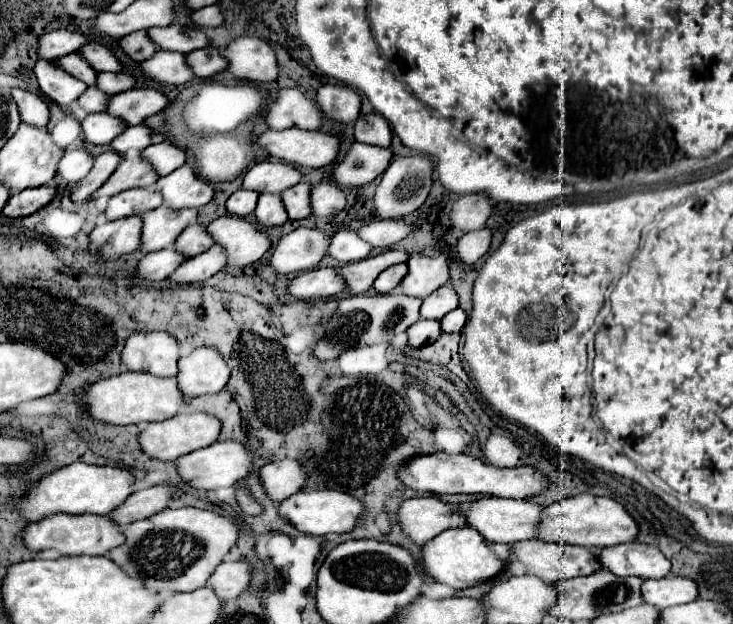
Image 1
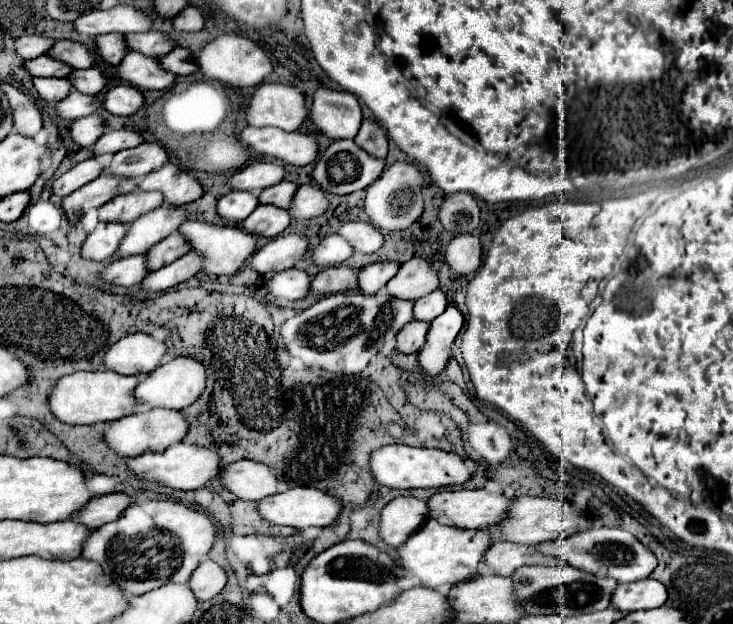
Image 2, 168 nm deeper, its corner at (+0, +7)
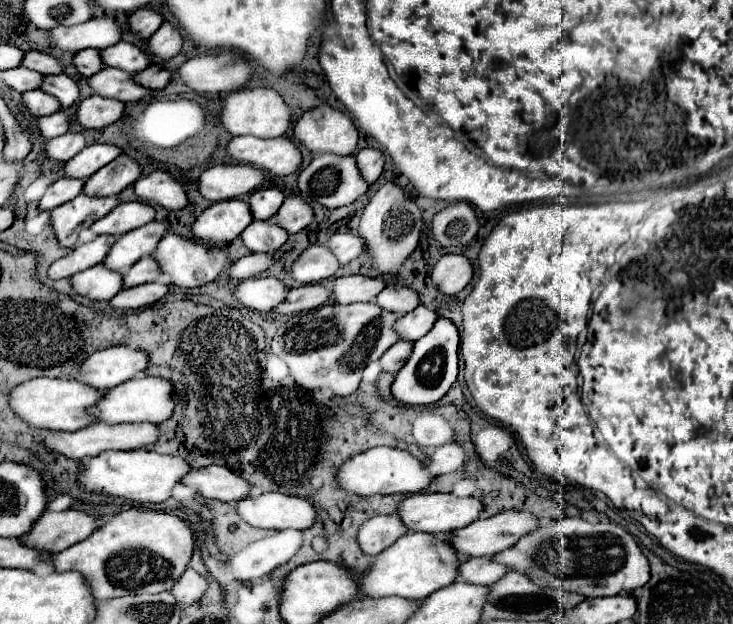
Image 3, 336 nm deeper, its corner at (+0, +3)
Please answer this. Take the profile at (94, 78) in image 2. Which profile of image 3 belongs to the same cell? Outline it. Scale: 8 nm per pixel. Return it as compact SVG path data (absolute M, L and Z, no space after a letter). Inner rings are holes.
M67 74L45 76L43 84L39 84L39 90L55 96L59 100L61 108L69 108L71 104L75 104L79 100L79 88Z

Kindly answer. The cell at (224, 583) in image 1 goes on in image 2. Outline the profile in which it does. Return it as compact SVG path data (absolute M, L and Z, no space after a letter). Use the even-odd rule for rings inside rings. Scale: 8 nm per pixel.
M209 558L197 566L197 570L191 574L191 580L189 580L189 586L195 592L199 602L205 602L217 596L225 584L227 584L227 572Z

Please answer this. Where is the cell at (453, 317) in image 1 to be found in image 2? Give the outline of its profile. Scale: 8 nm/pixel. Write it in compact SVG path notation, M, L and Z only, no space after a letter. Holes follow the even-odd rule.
M447 306L447 310L431 322L427 342L419 352L419 364L429 376L437 376L445 368L449 360L449 348L461 326L463 314L455 306Z

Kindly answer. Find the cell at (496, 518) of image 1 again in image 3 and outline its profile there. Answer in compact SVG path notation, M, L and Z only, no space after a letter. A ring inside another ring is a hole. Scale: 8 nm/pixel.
M411 494L397 504L397 514L403 524L413 532L427 532L427 534L447 534L455 528L463 528L477 520L483 512L483 506L475 498L457 498L453 494Z

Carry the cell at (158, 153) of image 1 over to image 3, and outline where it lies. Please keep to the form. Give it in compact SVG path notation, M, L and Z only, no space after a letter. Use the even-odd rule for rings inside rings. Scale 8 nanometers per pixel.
M121 154L115 160L111 160L107 166L97 170L91 178L87 178L83 186L83 194L87 196L115 196L125 186L133 184L141 176L141 168L135 160Z

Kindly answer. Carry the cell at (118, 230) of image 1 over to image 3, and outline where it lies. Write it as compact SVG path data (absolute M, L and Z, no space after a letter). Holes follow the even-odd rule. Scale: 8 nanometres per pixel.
M97 236L95 240L91 240L87 244L79 244L69 256L59 258L57 262L51 264L51 268L47 272L49 278L51 280L71 278L77 272L83 272L95 264L101 264L115 240L117 240L115 236Z

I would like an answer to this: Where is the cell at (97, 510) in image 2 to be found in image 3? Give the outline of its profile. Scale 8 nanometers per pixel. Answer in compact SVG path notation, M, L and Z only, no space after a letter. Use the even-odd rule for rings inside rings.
M77 510L41 514L21 540L47 554L57 554L79 540L85 540L99 526L99 518Z

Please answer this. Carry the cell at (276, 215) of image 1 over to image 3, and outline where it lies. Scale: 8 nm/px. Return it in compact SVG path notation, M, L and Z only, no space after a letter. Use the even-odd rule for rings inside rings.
M253 220L249 228L241 234L243 244L257 254L273 254L287 242L287 232L283 228L269 224L269 222L259 222Z

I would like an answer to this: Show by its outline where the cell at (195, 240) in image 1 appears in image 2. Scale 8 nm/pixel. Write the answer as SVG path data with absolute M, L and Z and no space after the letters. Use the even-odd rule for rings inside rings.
M173 232L171 236L167 236L165 240L161 240L159 244L155 244L149 252L149 268L151 270L159 270L171 262L175 262L177 258L181 258L183 254L187 254L187 240L183 240L183 236L179 236L179 232Z

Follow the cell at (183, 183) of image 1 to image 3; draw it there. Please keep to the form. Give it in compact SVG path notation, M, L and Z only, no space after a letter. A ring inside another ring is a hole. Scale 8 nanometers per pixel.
M155 170L149 176L139 178L133 184L133 192L143 202L157 202L167 210L181 210L187 206L187 196L179 182L175 182L167 172Z

